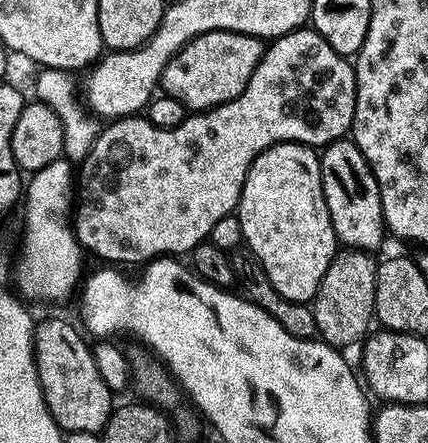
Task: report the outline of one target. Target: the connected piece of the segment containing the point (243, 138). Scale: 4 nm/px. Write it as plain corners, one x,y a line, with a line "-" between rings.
307,25
296,28
292,33
280,36
263,50
262,59
256,65
244,93
240,93
240,97
236,97
232,101
222,103
218,107
212,107
209,111
187,114
186,120
175,127
158,127
141,114
127,115
125,119
107,122
99,130
91,151
80,163
80,170
76,175
76,206
72,211
74,236
78,238
79,245
89,254
91,251
96,258
106,259
102,261
110,265
126,265
122,263
145,265
150,260
159,257
185,256
193,247
209,240
213,227
222,218
237,212
240,193
244,189
244,177
248,173
252,161
256,161
260,152
267,151
277,143
302,143
306,147
325,149
330,143
347,138
354,125
357,92
353,62
347,56
336,53
336,49
332,49
332,45
328,45
328,41
324,41
324,37
320,37
320,33
316,33
313,26

